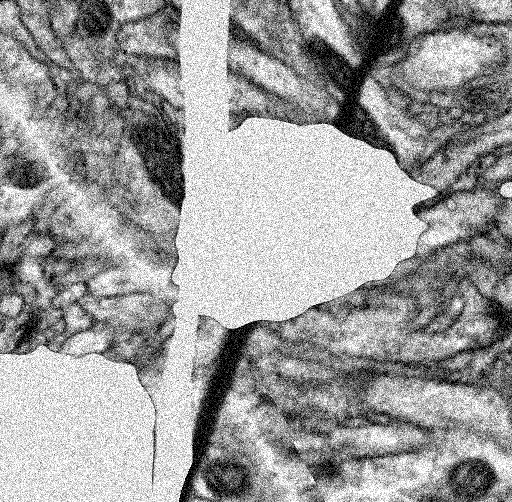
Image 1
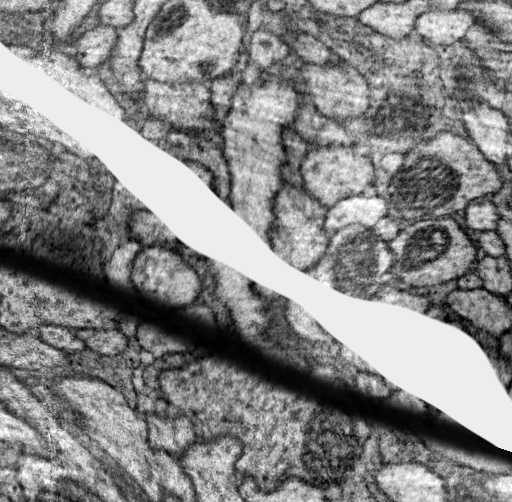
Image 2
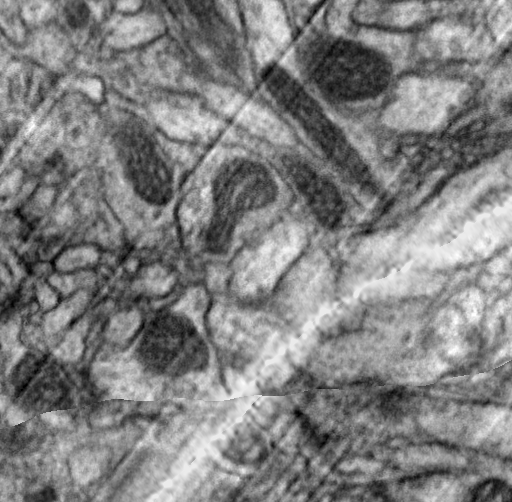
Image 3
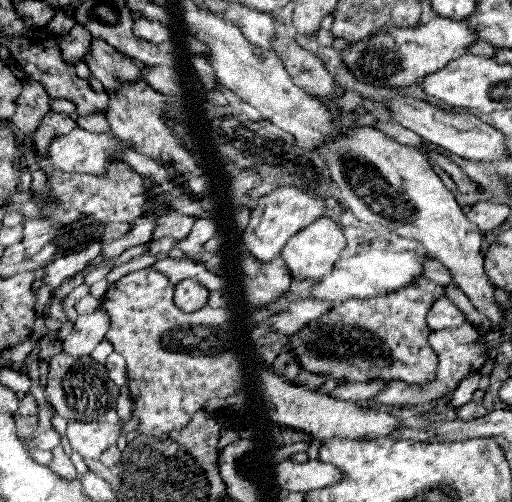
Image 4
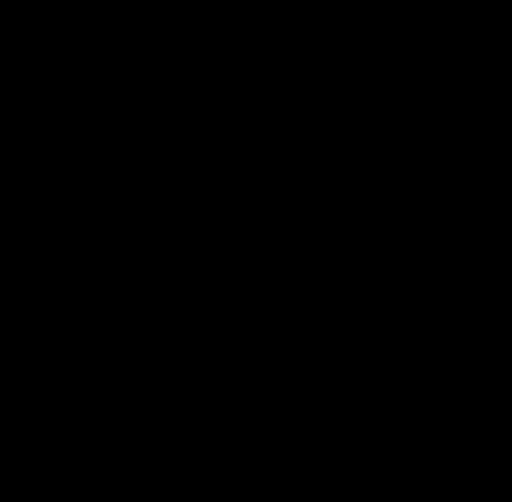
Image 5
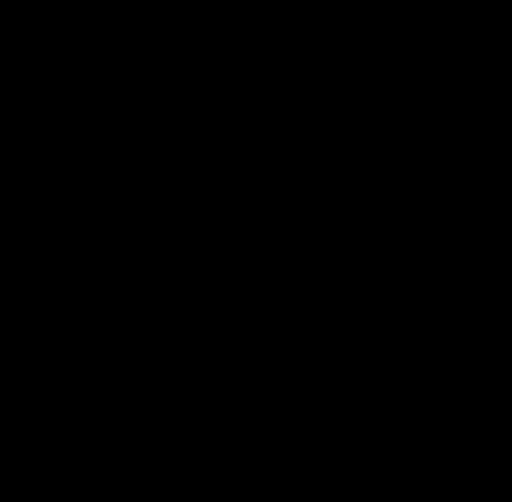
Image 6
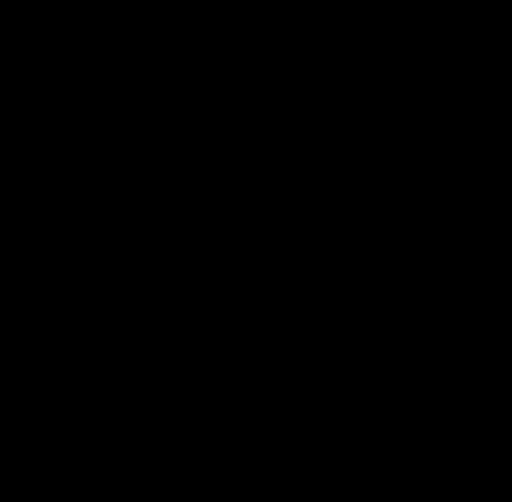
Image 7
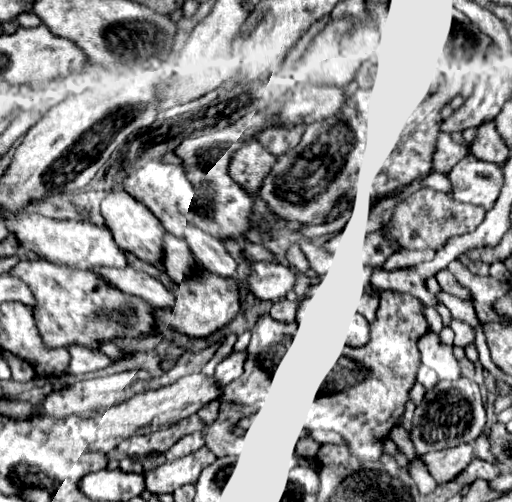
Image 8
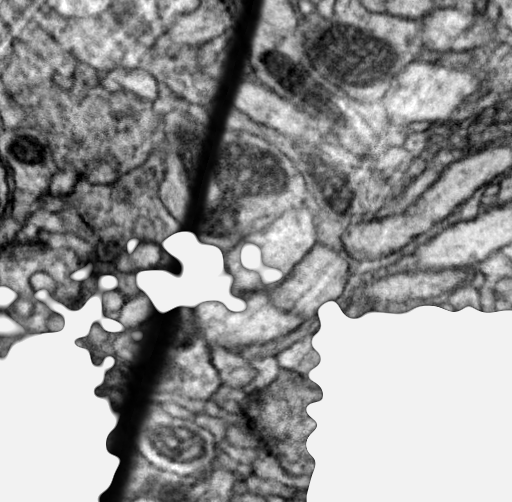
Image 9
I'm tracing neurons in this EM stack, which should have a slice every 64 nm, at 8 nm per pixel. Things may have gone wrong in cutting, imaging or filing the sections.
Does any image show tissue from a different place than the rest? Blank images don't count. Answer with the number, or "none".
2

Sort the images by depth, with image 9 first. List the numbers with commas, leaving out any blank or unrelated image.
9, 3, 1, 8, 4

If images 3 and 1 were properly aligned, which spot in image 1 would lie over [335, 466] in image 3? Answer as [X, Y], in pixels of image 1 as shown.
[303, 481]

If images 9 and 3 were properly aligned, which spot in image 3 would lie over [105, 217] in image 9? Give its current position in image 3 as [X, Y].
[48, 217]

